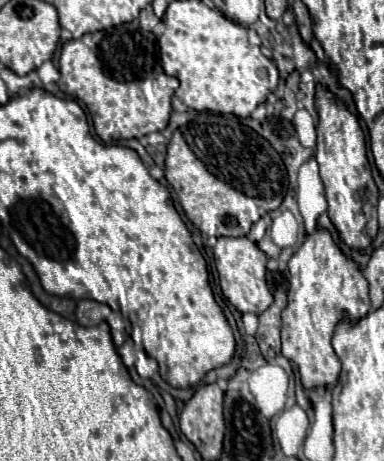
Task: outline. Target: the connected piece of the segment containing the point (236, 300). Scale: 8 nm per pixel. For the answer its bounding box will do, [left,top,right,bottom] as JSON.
[214,237,274,313]

